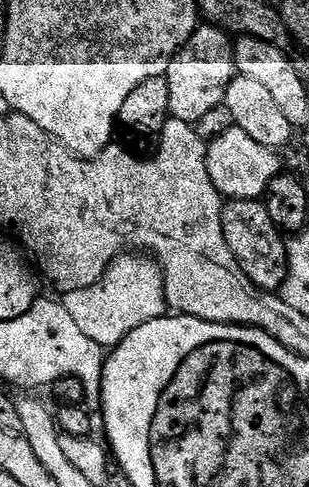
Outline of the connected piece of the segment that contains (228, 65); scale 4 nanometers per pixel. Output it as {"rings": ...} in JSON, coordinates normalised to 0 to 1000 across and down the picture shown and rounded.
{"rings":[[[676,49],[644,51],[608,84],[576,101],[531,154],[544,172],[550,238],[634,255],[647,238],[728,211],[738,172],[751,172],[767,152],[748,72]]]}

